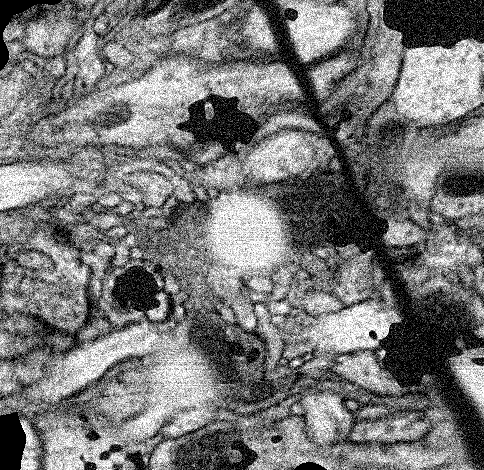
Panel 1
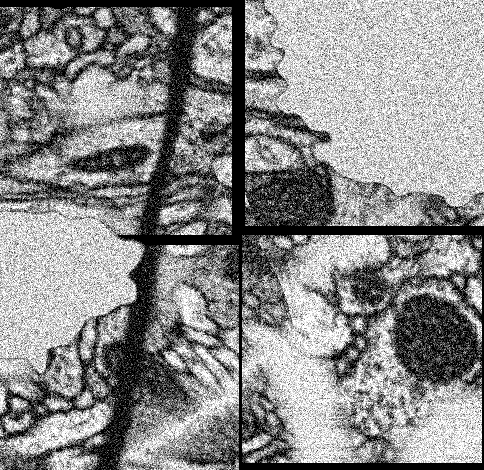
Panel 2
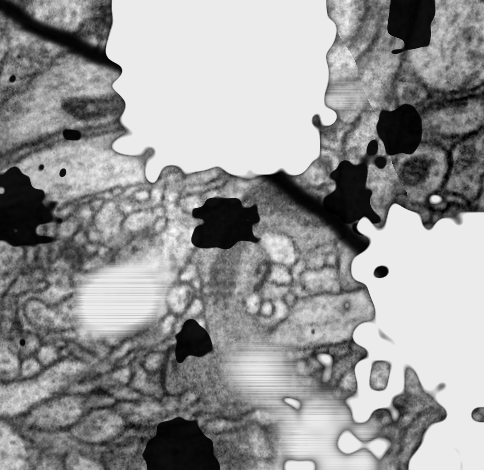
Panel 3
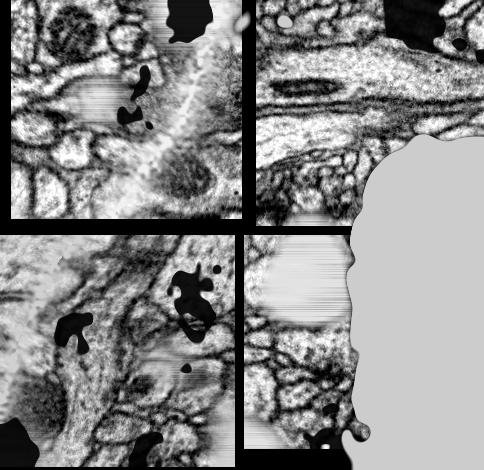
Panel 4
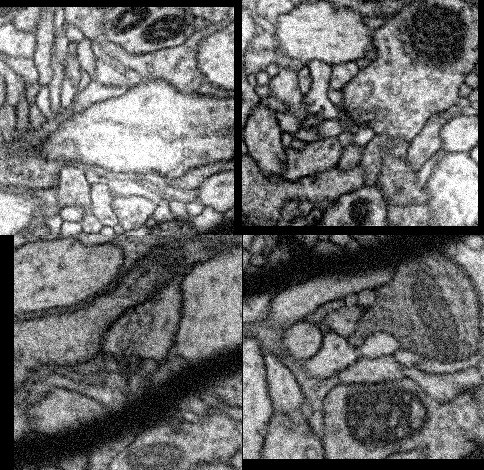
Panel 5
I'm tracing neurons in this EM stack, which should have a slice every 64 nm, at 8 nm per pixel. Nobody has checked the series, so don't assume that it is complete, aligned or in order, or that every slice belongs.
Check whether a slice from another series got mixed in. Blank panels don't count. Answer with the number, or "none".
none

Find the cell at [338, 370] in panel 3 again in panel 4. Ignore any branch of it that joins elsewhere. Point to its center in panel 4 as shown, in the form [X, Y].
[263, 339]

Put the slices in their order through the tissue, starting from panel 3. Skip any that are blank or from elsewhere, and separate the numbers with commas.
3, 4, 2, 1, 5

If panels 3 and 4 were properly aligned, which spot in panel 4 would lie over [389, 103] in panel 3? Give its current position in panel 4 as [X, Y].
[126, 323]

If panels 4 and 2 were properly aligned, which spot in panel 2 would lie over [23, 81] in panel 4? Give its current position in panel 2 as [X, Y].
[67, 421]

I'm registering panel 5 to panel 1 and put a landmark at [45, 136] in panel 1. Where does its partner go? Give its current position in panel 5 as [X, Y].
[30, 156]

